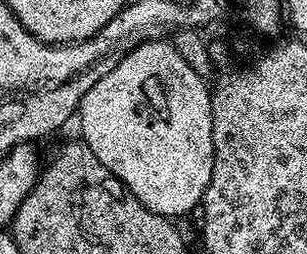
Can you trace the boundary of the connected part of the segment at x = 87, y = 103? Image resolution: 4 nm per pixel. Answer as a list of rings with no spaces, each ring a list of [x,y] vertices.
[[[169,41],[141,42],[135,50],[128,52],[128,56],[124,56],[124,60],[120,60],[120,64],[116,64],[116,68],[112,68],[112,72],[108,72],[108,76],[96,80],[96,84],[92,84],[92,88],[88,88],[88,92],[84,92],[84,100],[78,105],[76,115],[76,123],[78,122],[79,128],[82,129],[81,141],[86,142],[88,148],[92,148],[92,152],[96,152],[96,160],[100,160],[100,164],[104,164],[104,168],[108,168],[108,172],[117,176],[133,192],[136,200],[140,200],[140,204],[144,204],[149,210],[157,214],[167,216],[182,214],[178,216],[186,216],[186,213],[193,206],[195,209],[201,203],[208,184],[212,180],[214,149],[212,148],[211,93],[212,90],[207,79],[201,78],[196,72],[192,72],[192,68],[188,68],[187,62],[180,57],[180,52],[176,52],[176,48]]]

